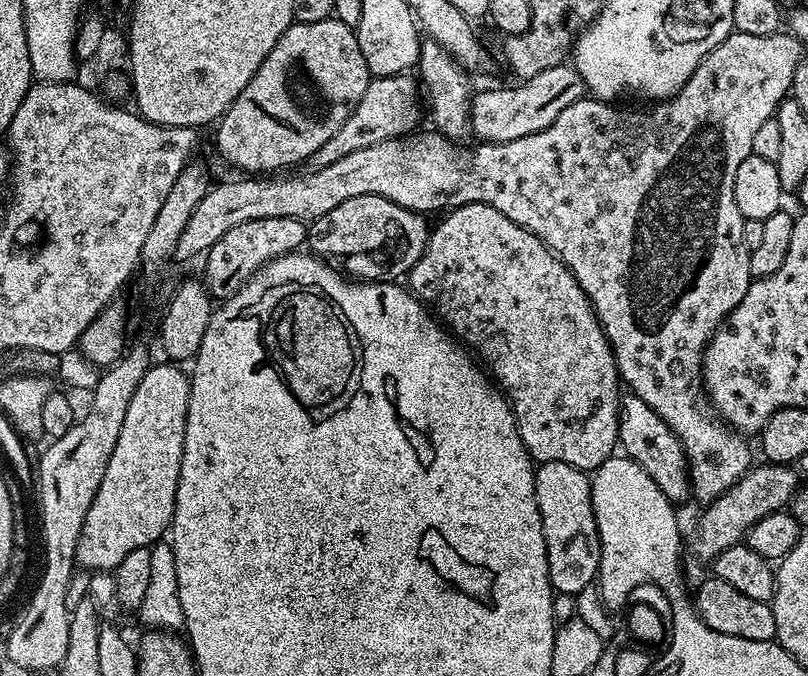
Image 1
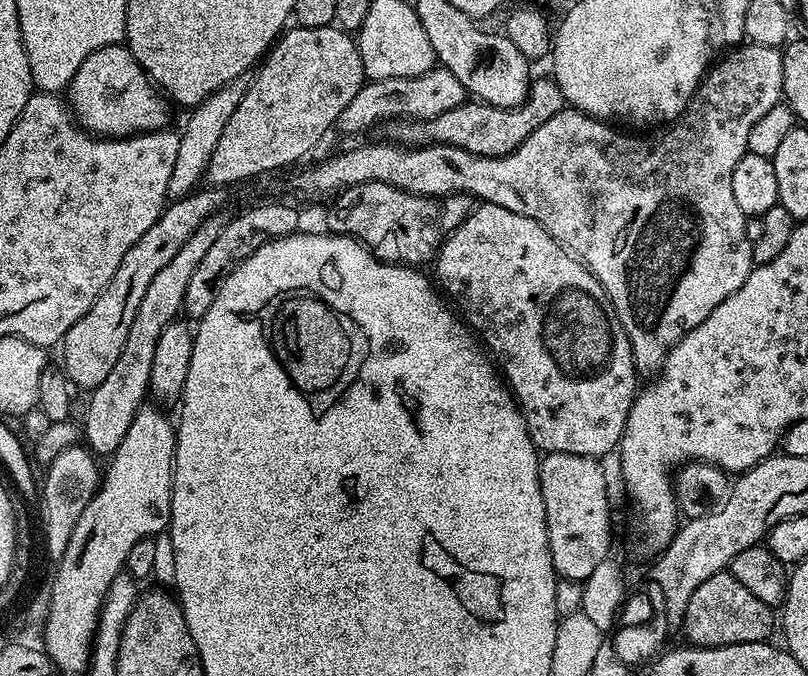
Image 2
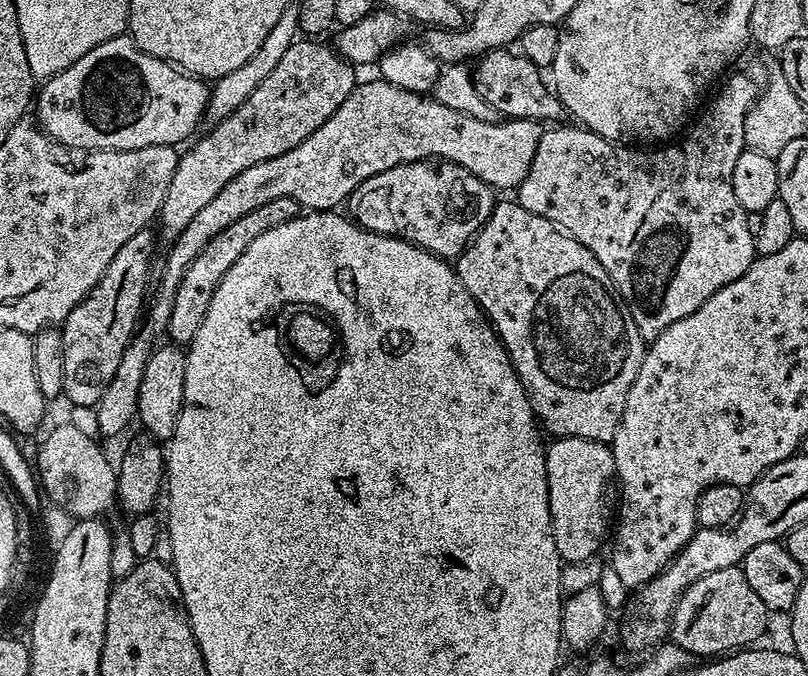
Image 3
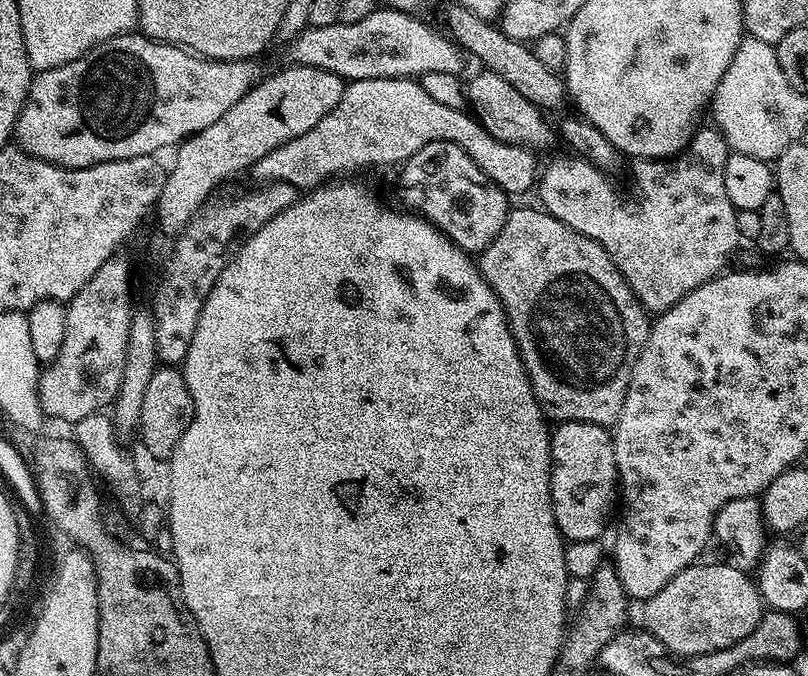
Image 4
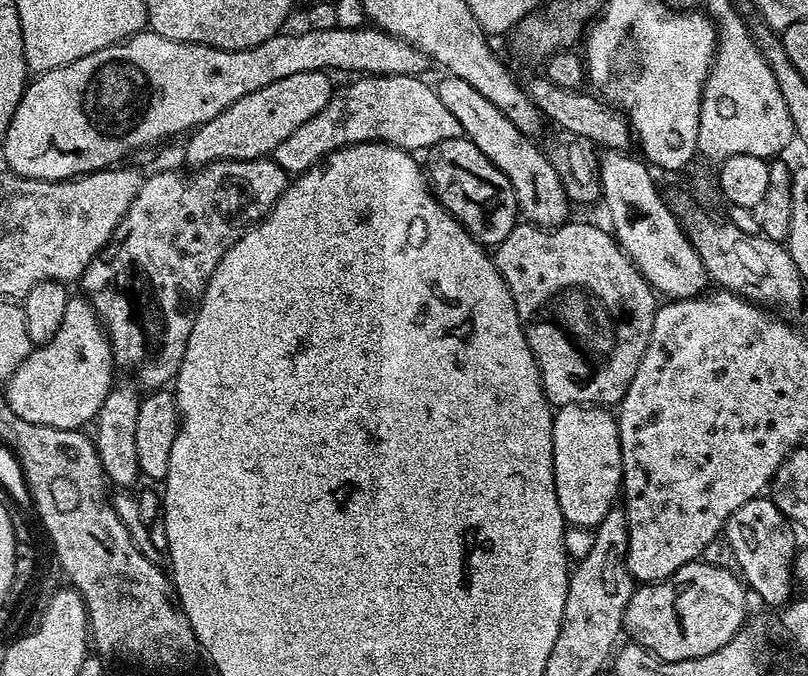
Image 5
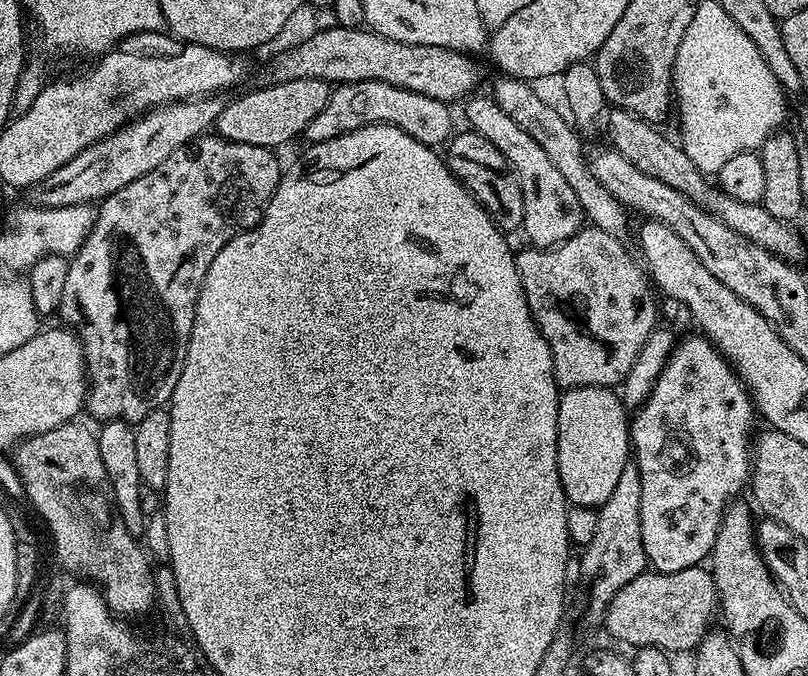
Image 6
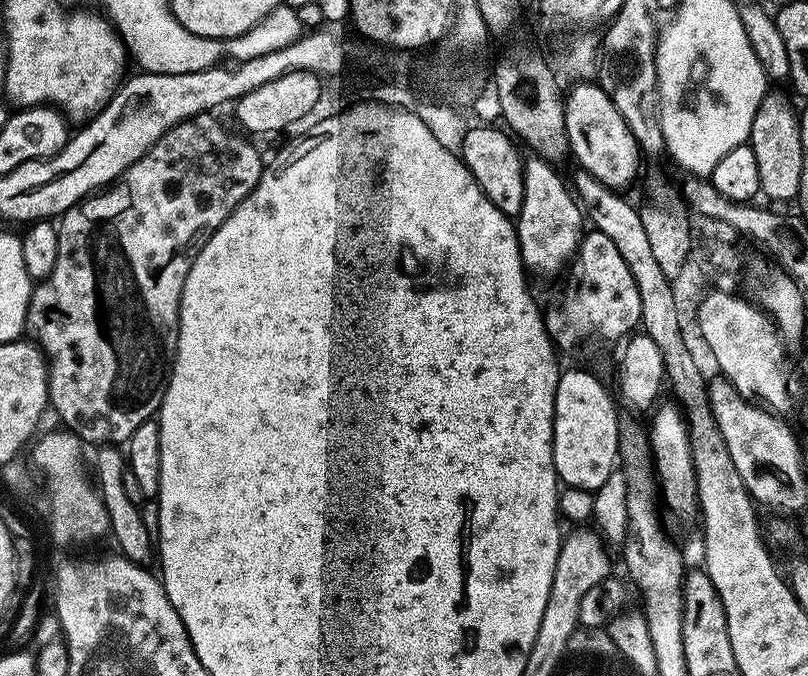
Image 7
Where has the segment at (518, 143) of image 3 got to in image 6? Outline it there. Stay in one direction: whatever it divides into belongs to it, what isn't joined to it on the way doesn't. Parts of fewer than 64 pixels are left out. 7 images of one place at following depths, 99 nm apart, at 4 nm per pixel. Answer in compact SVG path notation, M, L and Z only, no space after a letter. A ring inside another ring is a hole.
M363 80L338 84L329 91L326 106L318 110L318 118L310 121L302 136L312 144L320 144L332 136L341 136L367 124L389 124L398 126L398 130L410 134L410 138L418 142L429 146L440 146L454 132L452 116L448 111L450 111L449 105L438 102L434 98L426 98L426 94L414 94L410 90L402 90L386 82Z

